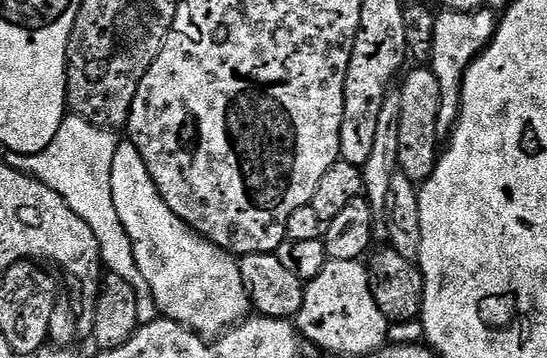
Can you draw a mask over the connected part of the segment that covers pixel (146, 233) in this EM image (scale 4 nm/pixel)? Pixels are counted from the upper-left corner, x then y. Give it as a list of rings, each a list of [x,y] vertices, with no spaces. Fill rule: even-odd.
[[[130,142],[116,145],[114,166],[110,166],[110,190],[114,210],[118,212],[118,218],[132,243],[132,264],[140,271],[161,317],[170,319],[203,338],[216,338],[249,315],[248,297],[240,287],[240,265],[237,257],[225,252],[217,244],[211,244],[176,217],[158,194],[138,150]]]

